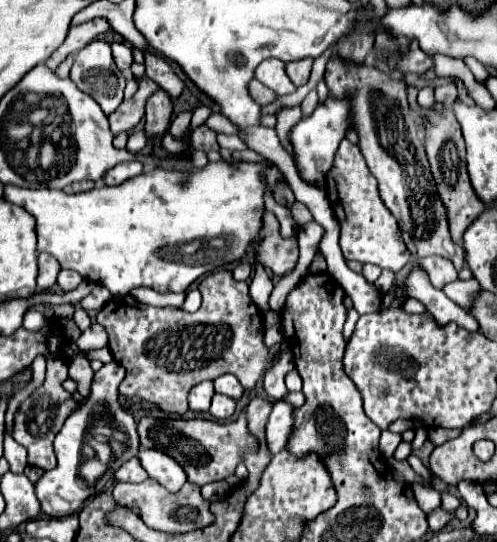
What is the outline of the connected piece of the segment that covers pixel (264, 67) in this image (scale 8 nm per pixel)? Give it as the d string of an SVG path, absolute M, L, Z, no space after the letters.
M276 58L264 60L256 68L256 80L260 80L264 86L268 86L276 94L284 94L284 92L294 92L296 90L296 86L288 80L288 76L284 72L284 62L280 62Z

